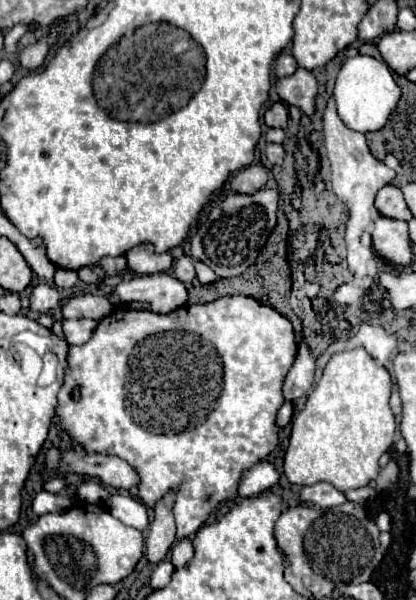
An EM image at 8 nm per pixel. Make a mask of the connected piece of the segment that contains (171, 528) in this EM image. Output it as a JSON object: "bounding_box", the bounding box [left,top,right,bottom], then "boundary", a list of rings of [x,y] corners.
{"bounding_box":[147,493,175,565],"boundary":[[[173,493],[153,511],[153,523],[147,533],[147,559],[153,565],[157,565],[175,543],[175,521],[169,513],[169,505],[173,505]]]}

